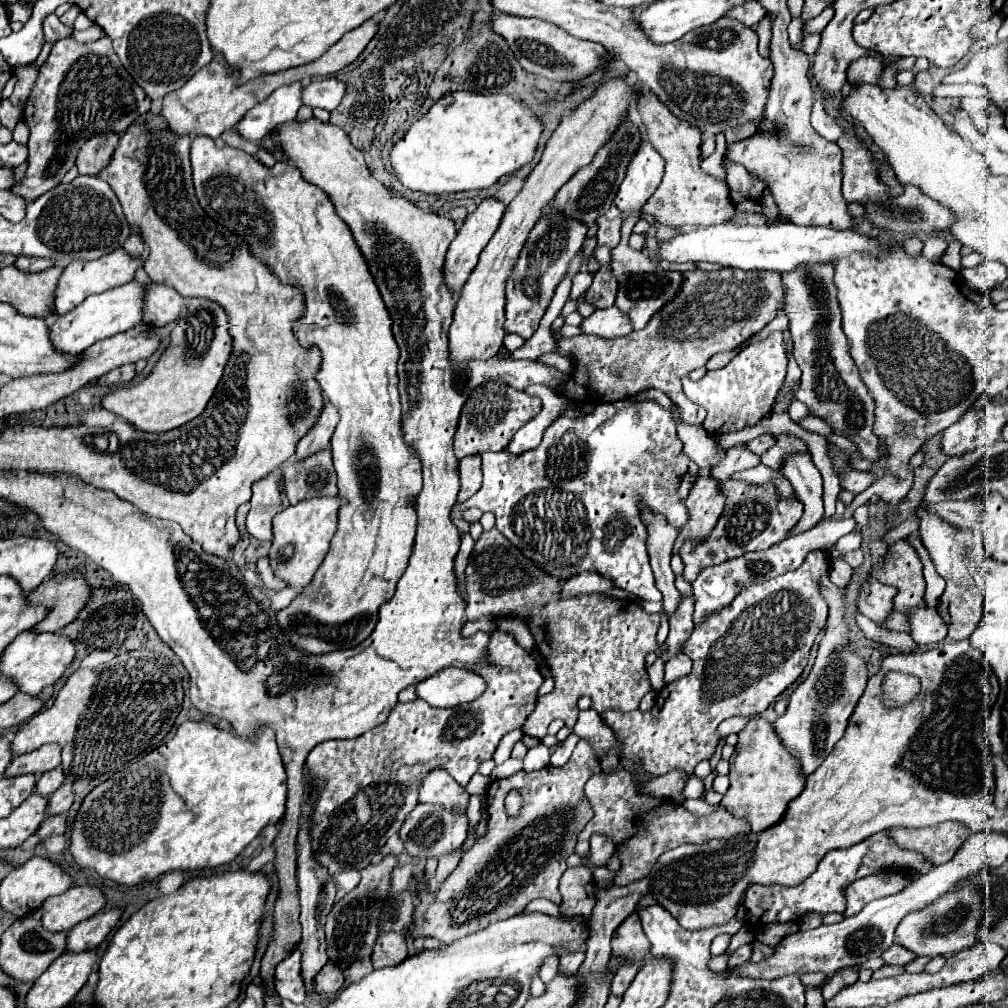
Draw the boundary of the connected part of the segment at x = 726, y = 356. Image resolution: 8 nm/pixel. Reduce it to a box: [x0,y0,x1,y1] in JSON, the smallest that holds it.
[706,350,738,370]

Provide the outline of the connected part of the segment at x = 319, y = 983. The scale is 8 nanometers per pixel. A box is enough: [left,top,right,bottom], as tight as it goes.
[316,962,344,994]

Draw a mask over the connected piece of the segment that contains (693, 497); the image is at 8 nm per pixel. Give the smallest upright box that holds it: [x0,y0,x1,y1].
[674,476,724,552]

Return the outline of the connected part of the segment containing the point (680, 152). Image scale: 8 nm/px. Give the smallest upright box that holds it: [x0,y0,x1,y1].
[636,90,736,226]

